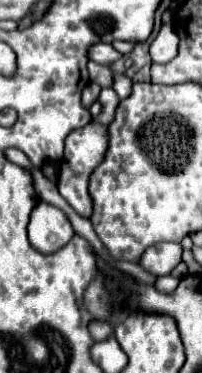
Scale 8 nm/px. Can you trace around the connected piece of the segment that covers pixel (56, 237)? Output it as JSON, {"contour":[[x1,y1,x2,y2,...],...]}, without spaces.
{"contour":[[44,201,36,204,30,214,28,240,38,252,52,254,60,250,72,236,72,224,60,208]]}

